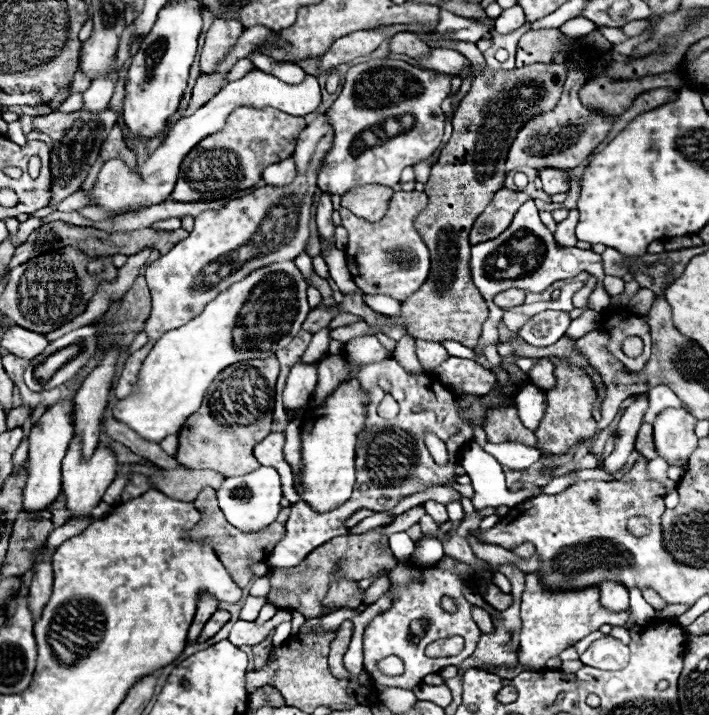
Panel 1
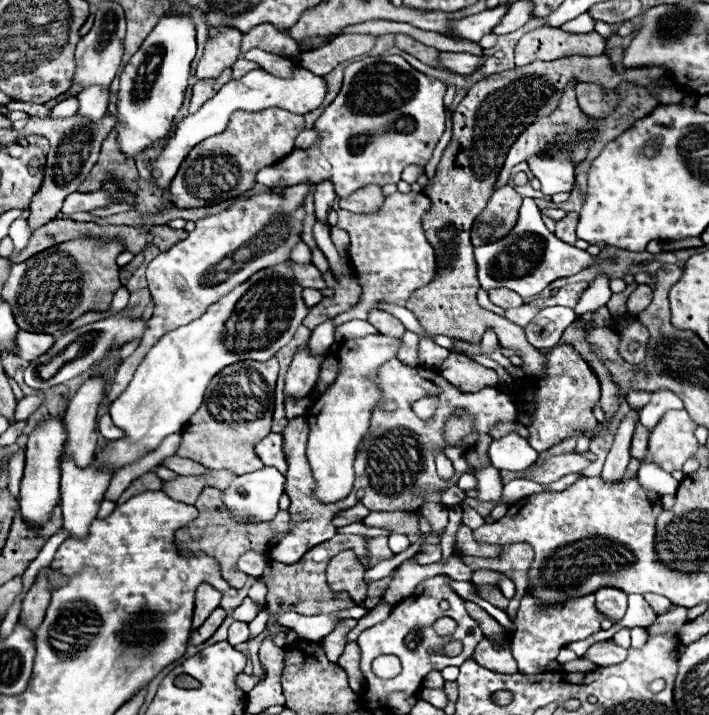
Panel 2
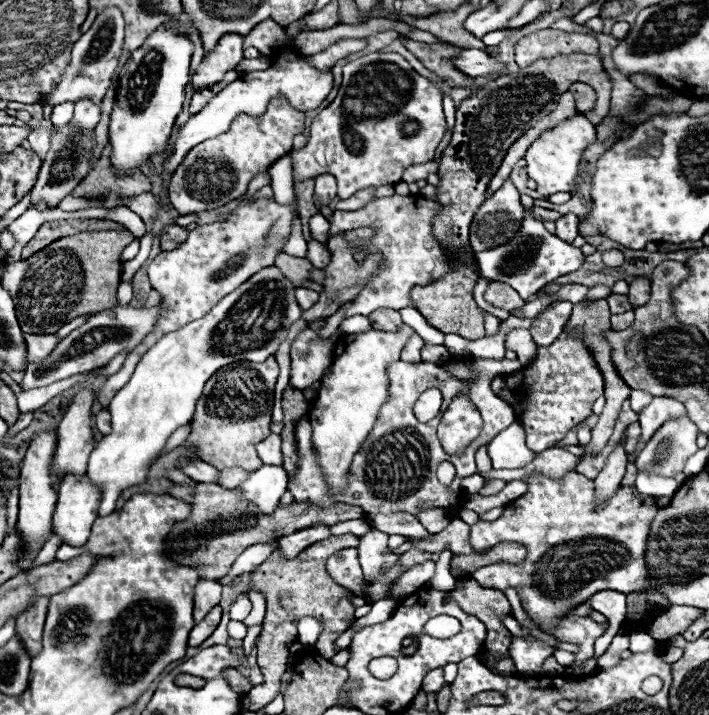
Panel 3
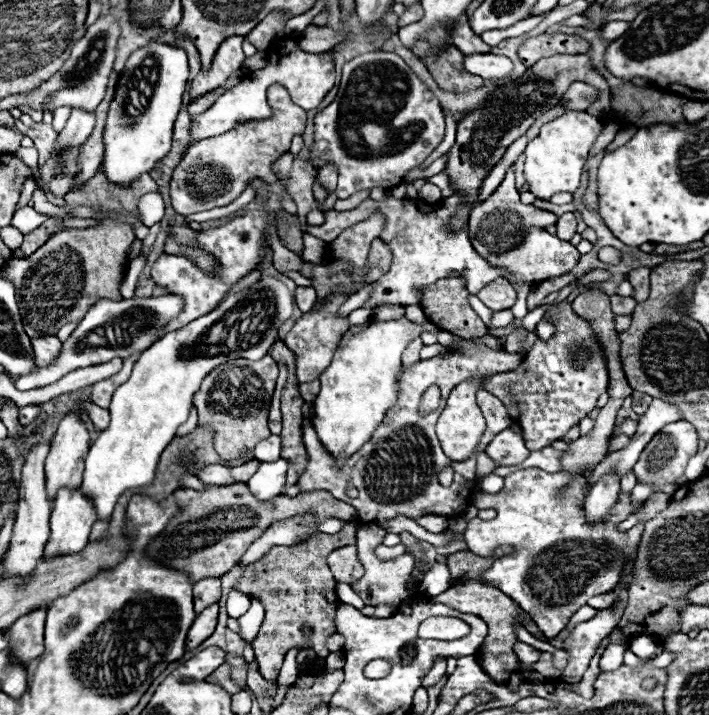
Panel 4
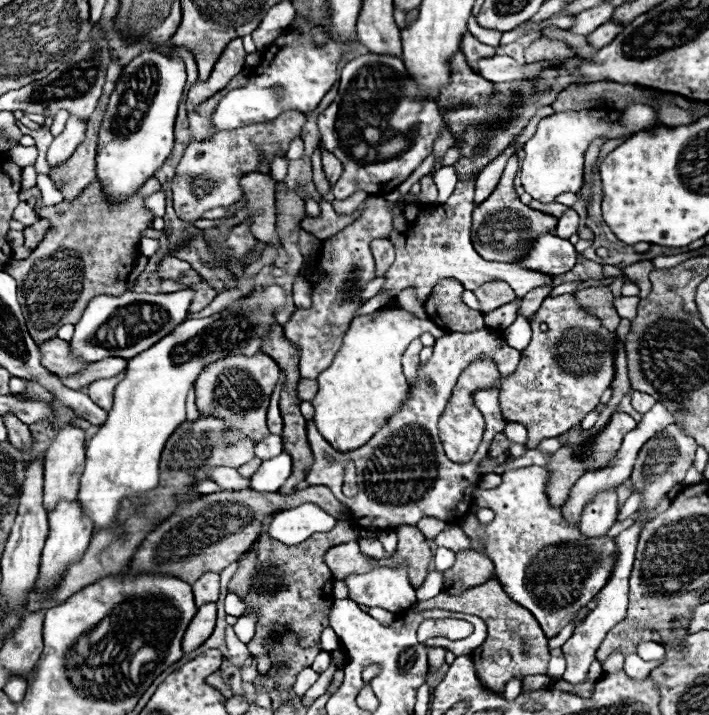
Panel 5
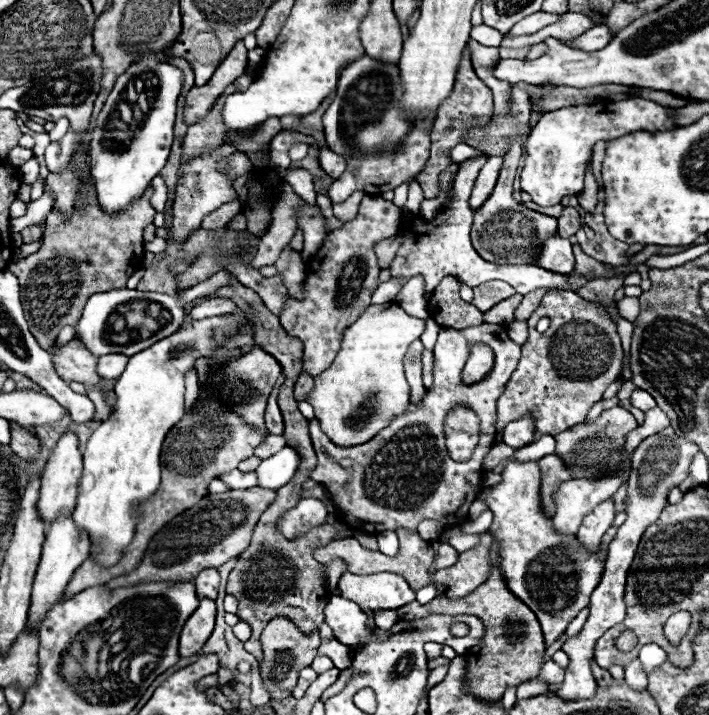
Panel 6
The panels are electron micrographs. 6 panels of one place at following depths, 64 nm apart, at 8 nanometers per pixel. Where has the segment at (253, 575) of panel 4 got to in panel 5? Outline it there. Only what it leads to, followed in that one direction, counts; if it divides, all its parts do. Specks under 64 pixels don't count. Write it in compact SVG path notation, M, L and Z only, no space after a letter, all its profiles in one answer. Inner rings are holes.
M268 516L262 524L262 532L258 536L260 548L256 552L248 552L238 560L238 572L228 584L230 592L240 592L246 600L246 608L258 608L260 618L256 624L256 634L248 642L250 654L258 662L258 672L268 674L272 670L272 658L270 658L270 634L276 626L284 626L288 632L298 636L300 646L312 646L320 644L320 634L326 626L330 626L330 608L334 604L334 594L332 594L332 584L334 578L324 564L322 556L338 544L354 542L358 540L358 530L356 522L352 520L338 520L336 528L332 532L322 532L322 534L312 534L308 540L286 546L276 540L268 538L268 524L272 522L272 516Z

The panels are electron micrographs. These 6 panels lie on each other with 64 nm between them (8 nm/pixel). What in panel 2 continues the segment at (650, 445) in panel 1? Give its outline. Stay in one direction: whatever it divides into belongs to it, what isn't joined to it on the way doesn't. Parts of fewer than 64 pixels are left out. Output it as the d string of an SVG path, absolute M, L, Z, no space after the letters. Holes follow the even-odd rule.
M636 424L636 430L634 430L634 438L632 438L632 446L630 446L630 452L634 458L642 460L648 452L648 428L644 428L642 424Z

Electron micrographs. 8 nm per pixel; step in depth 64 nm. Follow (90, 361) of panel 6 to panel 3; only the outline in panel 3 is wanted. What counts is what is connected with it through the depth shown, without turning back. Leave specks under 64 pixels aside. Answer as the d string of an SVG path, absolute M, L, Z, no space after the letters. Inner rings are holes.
M24 334L24 342L26 342L26 358L28 362L36 362L36 360L44 360L58 344L58 338L52 336L32 336L32 334Z

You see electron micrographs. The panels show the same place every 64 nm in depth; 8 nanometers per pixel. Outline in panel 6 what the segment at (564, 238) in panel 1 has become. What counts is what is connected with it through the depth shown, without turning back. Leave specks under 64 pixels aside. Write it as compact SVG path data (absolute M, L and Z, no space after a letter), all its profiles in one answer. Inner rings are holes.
M564 208L564 210L562 210L562 216L558 218L558 236L570 238L570 236L574 236L580 228L582 228L580 214L578 214L574 208Z

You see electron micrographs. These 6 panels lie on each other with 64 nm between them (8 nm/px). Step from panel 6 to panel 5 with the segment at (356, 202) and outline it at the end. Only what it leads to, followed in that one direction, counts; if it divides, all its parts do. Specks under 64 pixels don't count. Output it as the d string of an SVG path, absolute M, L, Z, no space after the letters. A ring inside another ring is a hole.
M354 192L352 196L348 196L346 200L334 200L332 206L338 214L352 214L370 194L368 192Z

